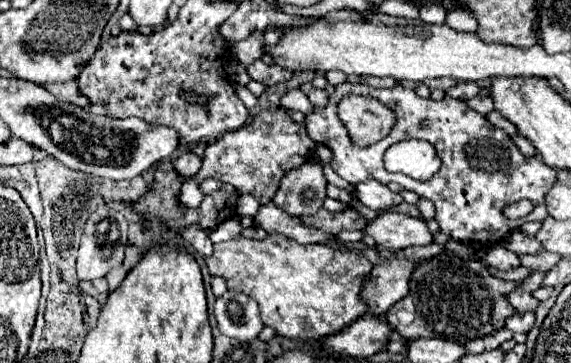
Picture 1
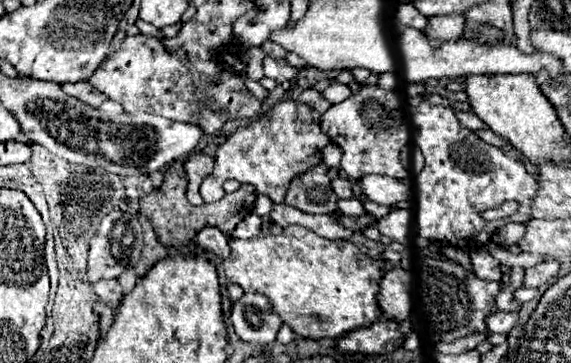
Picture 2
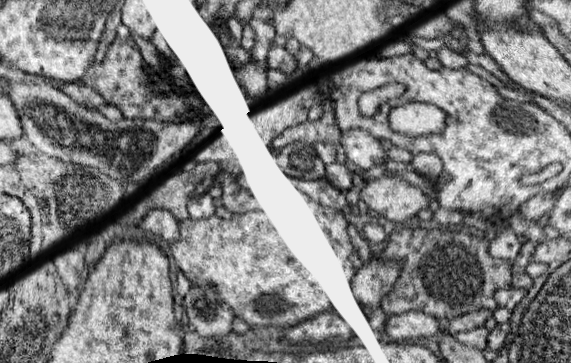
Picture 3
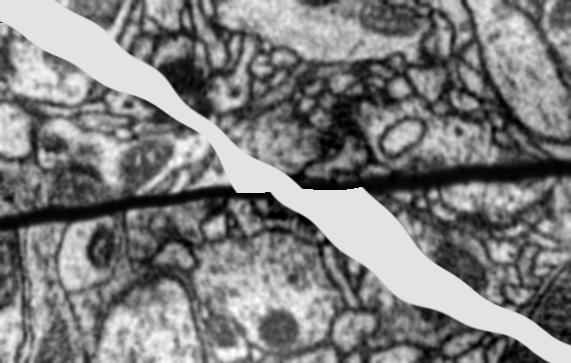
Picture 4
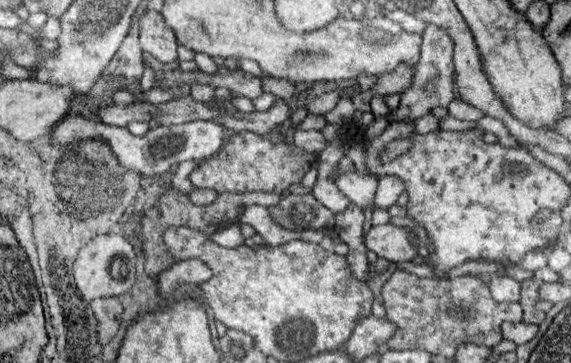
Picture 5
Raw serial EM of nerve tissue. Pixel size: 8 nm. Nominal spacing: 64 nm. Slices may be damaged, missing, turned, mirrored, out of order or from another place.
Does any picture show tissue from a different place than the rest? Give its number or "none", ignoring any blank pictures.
none

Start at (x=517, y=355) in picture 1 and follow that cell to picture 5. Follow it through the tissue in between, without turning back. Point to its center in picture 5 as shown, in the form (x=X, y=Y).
(x=508, y=362)

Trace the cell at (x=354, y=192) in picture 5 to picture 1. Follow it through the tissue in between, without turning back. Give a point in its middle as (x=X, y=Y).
(x=375, y=195)

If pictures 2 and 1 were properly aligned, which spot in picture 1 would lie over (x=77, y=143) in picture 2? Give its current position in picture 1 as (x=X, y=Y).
(x=72, y=144)

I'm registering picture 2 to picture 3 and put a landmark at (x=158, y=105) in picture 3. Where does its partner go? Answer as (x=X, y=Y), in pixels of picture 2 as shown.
(x=174, y=101)

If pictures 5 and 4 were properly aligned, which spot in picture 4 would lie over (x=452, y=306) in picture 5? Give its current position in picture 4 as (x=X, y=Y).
(x=453, y=260)

